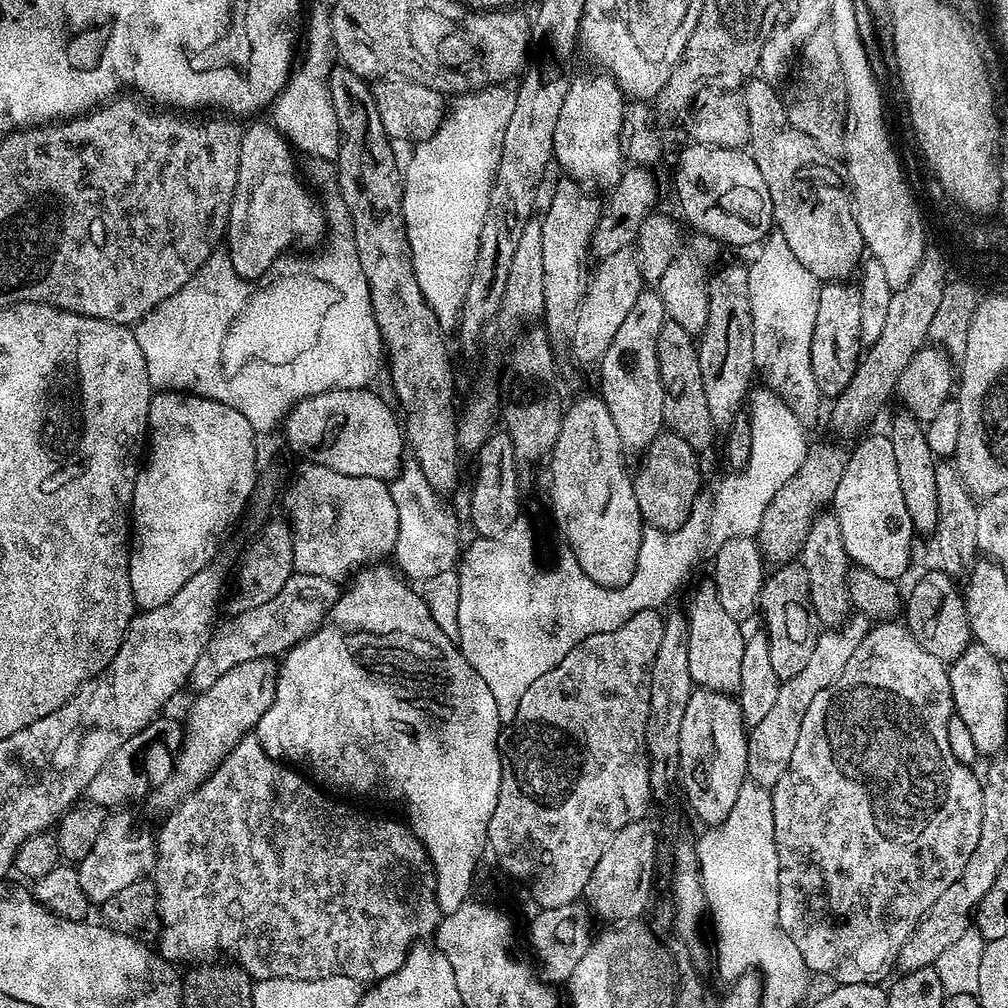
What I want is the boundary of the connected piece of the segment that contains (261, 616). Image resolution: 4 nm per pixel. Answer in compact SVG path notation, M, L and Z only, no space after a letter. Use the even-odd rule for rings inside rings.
M293 571L292 577L286 582L286 586L282 586L282 590L278 590L278 594L270 602L258 606L254 610L233 615L233 620L225 626L224 632L220 632L221 630L213 631L206 650L202 650L202 658L198 658L198 662L194 662L194 670L190 677L190 688L193 688L193 693L201 694L210 690L214 686L214 682L218 682L218 678L222 678L222 674L234 670L234 666L238 666L242 662L257 660L263 656L274 658L279 654L287 653L288 649L294 647L295 644L301 644L307 636L312 635L323 626L325 620L335 609L336 603L340 601L341 595L342 588L337 581L318 578L314 574L302 574Z

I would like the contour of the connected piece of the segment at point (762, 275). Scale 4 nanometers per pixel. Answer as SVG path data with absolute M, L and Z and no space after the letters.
M779 234L773 235L760 250L760 261L751 265L748 285L754 322L756 372L759 379L760 376L764 379L761 380L763 387L780 396L782 402L790 406L792 413L800 419L800 423L808 426L819 414L822 402L811 366L811 342L820 288L812 272L806 270L798 258L794 258L790 246L786 246Z

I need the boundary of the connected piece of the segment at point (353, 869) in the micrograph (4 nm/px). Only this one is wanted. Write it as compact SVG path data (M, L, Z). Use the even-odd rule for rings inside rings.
M249 734L244 736L238 746L216 767L212 776L206 778L203 786L169 815L172 817L165 822L160 836L158 832L154 869L156 899L160 906L161 930L158 945L160 944L161 948L159 951L169 961L181 960L184 966L196 966L201 962L215 961L219 957L216 956L219 952L225 952L228 955L225 957L244 968L253 981L278 978L325 980L331 976L345 976L357 982L365 982L364 980L372 982L377 979L376 972L385 971L384 964L391 962L392 952L398 951L400 944L411 946L421 938L427 937L424 935L428 931L429 933L433 931L438 920L434 873L428 852L413 834L412 829L401 821L399 824L396 820L379 820L376 816L355 812L344 804L335 804L332 801L335 799L331 795L323 791L320 793L311 783L316 785L295 767L278 760L271 760L264 753L260 739L255 734Z

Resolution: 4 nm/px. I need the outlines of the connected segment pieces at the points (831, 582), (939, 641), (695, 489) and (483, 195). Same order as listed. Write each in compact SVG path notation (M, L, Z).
M821 513L811 524L800 562L810 578L811 604L817 623L828 630L839 629L849 619L852 610L848 584L850 561L842 541L841 527L833 513Z
M941 570L928 572L912 588L912 593L907 593L906 609L904 616L908 618L906 627L910 635L916 639L918 646L926 650L926 654L934 654L934 658L943 660L945 665L953 664L973 643L973 634L971 630L971 618L967 616L966 606L961 589L956 589L957 581L952 576Z
M662 432L656 440L645 449L643 453L644 460L633 477L632 488L635 491L635 498L638 501L639 512L643 516L643 520L647 527L662 529L663 532L673 532L678 530L689 518L692 513L692 507L696 503L696 499L702 482L702 474L700 472L700 464L698 462L697 449L692 448L685 439L680 438L669 432Z
M485 90L473 91L469 95L461 95L455 102L456 109L451 109L450 115L440 125L439 130L430 137L429 140L421 140L415 145L416 148L412 152L412 157L408 160L408 168L403 169L402 183L404 185L404 225L406 226L406 234L410 242L410 250L412 251L412 265L416 271L418 278L418 286L422 290L422 294L428 300L428 305L434 310L434 314L440 319L441 328L451 329L452 323L457 323L458 317L461 315L464 306L464 296L468 293L468 284L472 281L476 262L480 254L480 242L485 235L484 219L488 216L488 208L490 212L490 201L494 196L494 181L496 178L496 168L500 165L500 150L504 143L504 132L507 130L508 123L512 118L514 100L508 97L504 90Z

